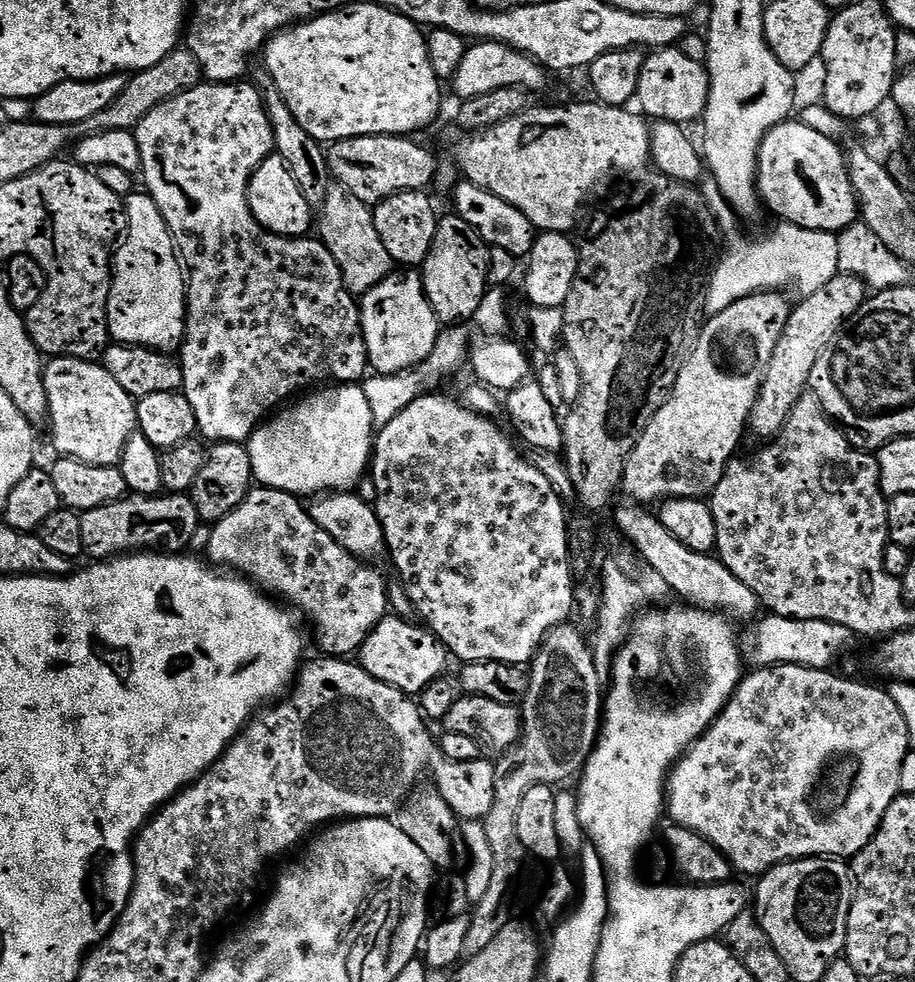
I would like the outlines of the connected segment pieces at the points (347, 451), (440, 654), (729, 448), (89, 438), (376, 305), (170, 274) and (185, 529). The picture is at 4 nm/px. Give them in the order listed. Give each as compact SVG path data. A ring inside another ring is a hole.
M353 382L328 386L308 395L312 394L313 396L308 396L305 400L297 399L297 404L293 408L285 407L276 414L281 416L273 415L265 419L246 441L252 475L257 485L291 492L297 498L312 498L317 494L347 492L355 489L356 485L365 479L372 458L374 425L370 414L370 402L366 402L363 387Z
M395 614L384 616L382 622L378 622L378 626L374 626L374 630L360 647L358 663L366 670L366 674L378 678L378 682L386 682L399 692L405 692L406 695L416 698L419 697L422 690L426 690L426 686L430 686L430 682L441 679L447 673L444 671L448 668L450 653L447 646L433 632L429 632L427 627L421 626L419 623L411 624L412 622L411 619Z
M780 290L755 292L734 302L734 306L726 306L722 314L705 319L698 342L682 366L672 393L662 410L650 418L650 426L646 426L626 462L622 492L628 495L625 497L629 501L652 506L652 503L674 500L677 496L704 498L718 486L726 466L737 455L740 439L746 436L748 416L760 393L770 358L774 358L774 346L778 346L778 338L782 338L782 330L792 313L793 301L784 296L787 295Z
M58 356L45 363L44 385L48 399L47 423L52 424L52 444L60 451L59 455L70 460L81 460L90 466L117 467L126 442L138 431L134 397L126 394L122 386L118 386L118 382L105 370L103 363L75 360L69 356Z
M393 271L391 276L378 282L374 290L362 297L359 309L368 362L379 375L393 376L399 372L409 372L430 358L430 350L434 350L434 342L438 342L442 325L426 298L419 271Z
M136 190L124 200L126 231L114 252L112 289L108 295L108 334L117 344L141 344L159 352L175 353L184 342L184 317L188 315L186 272L162 218L162 210L147 191Z
M125 494L118 502L81 512L80 521L84 556L92 562L147 551L161 554L183 553L191 549L194 530L198 530L202 522L198 510L194 510L192 497L188 494Z

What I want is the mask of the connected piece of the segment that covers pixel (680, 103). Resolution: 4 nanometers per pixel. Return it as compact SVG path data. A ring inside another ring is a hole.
M676 46L671 48L657 48L649 51L644 57L642 78L638 78L635 103L638 105L639 111L653 121L669 120L675 124L691 125L691 120L699 121L703 117L706 106L708 105L707 67L698 62L690 62L690 58L686 58L686 54L682 54L679 47Z

